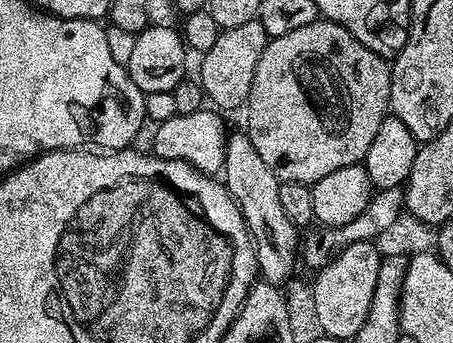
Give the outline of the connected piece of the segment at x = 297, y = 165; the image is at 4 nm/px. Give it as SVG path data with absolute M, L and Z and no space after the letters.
M317 19L309 26L300 26L289 34L268 39L253 74L253 86L245 105L245 131L253 142L253 150L261 154L265 166L281 182L315 184L325 174L345 166L362 164L381 122L386 120L391 106L391 64L369 50L349 30L332 20Z

